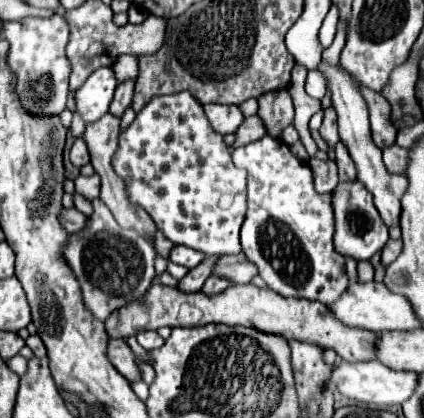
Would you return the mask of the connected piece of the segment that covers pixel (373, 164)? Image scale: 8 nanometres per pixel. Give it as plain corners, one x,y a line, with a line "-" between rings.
320,64
320,72
328,80
328,86
332,90
332,104
338,112
338,128
340,128
340,138
348,146
350,156
358,168
358,180
364,182
364,186
372,192
374,196
374,206
378,208
384,224
388,228
398,224
398,216
402,212
400,208
400,198
402,192
406,192
406,176
402,174
390,174
386,172
386,166
382,162
382,150
372,142
370,138
370,120
368,120
368,106
354,86
354,78
344,70
344,68
334,68
328,64

